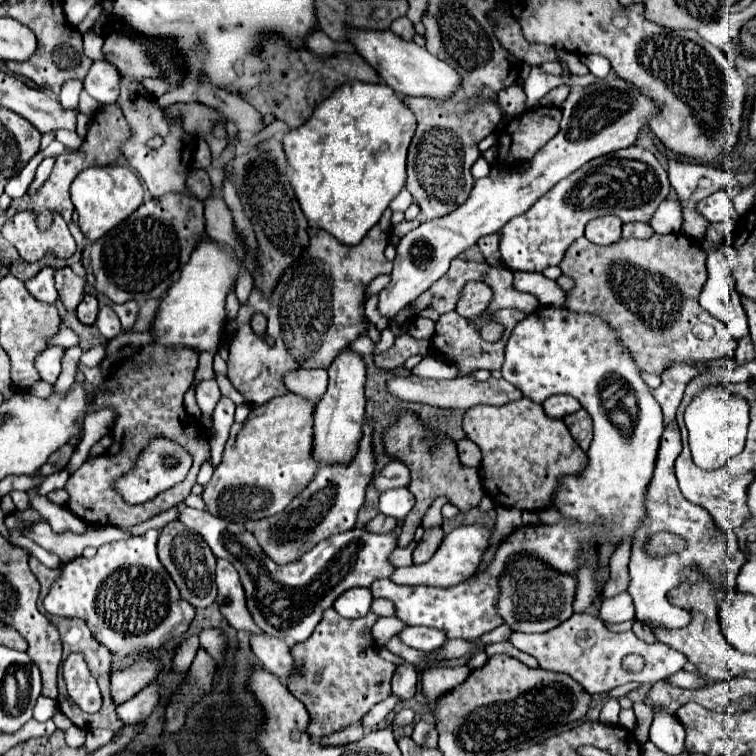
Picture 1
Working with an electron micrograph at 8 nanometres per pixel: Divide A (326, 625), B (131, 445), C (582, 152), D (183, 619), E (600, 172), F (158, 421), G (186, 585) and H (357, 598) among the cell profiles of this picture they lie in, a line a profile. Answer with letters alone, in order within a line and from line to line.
A
B F
C
D
E
G
H

